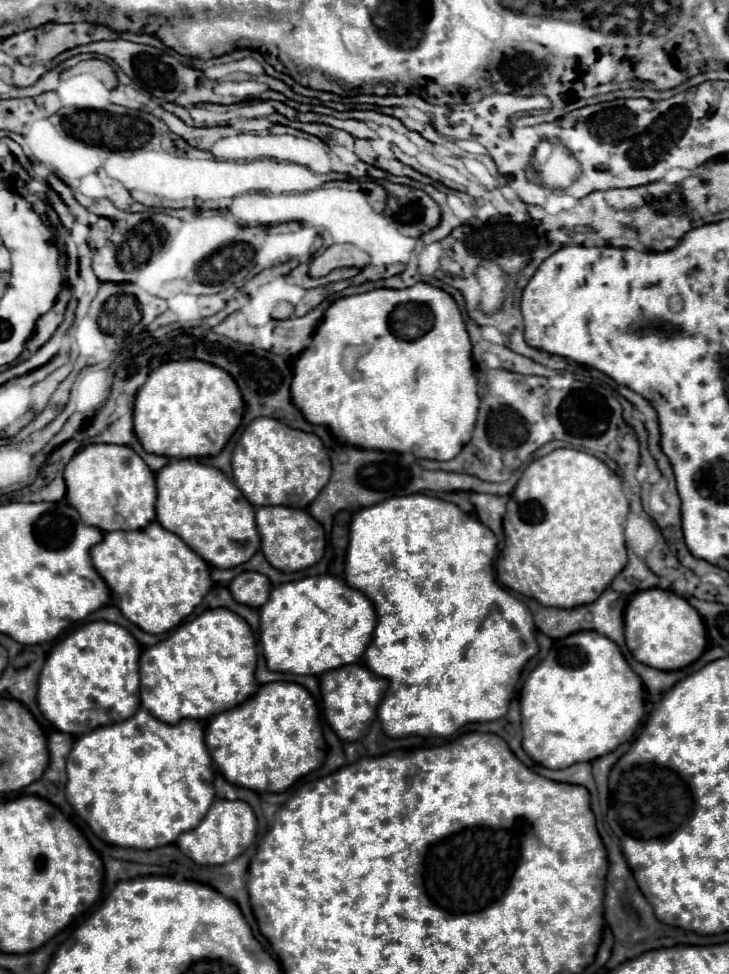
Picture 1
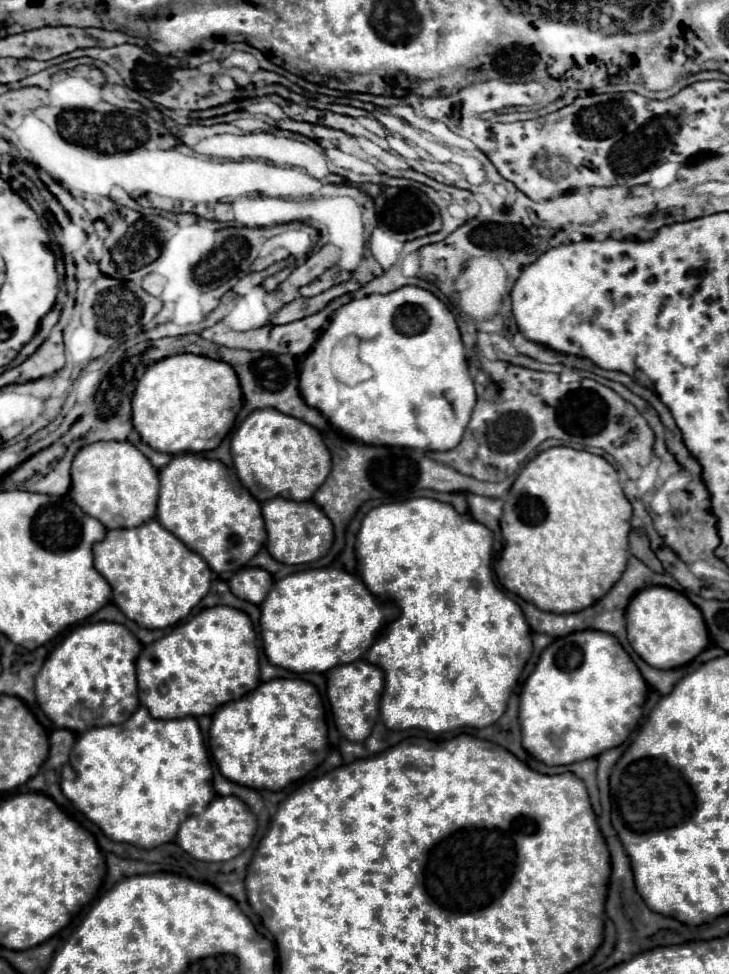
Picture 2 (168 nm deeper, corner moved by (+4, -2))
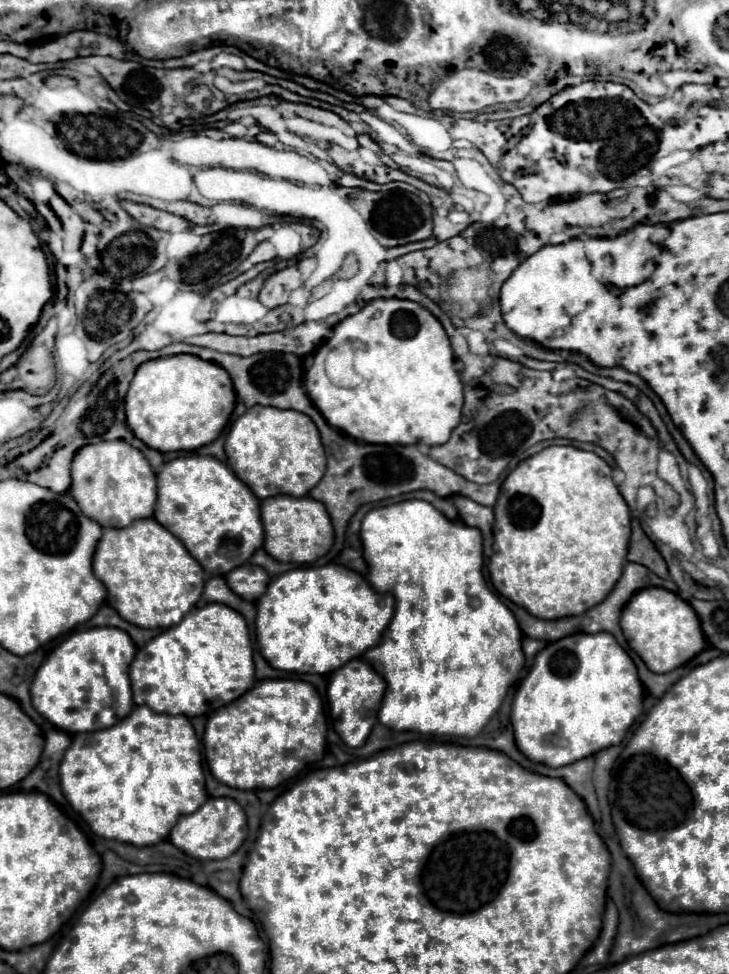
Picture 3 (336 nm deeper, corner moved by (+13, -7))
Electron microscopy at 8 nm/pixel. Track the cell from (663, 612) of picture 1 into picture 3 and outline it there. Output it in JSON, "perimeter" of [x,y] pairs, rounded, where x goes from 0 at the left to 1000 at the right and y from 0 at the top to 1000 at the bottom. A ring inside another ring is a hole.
{"perimeter":[[[907,603],[882,605],[866,613],[852,631],[852,646],[866,666],[888,681],[896,691],[918,691],[940,683],[970,662],[959,633],[951,623],[929,609]]]}

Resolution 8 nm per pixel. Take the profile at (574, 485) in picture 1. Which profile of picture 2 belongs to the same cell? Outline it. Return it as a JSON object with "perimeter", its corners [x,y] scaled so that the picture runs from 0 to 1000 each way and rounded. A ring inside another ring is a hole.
{"perimeter":[[[763,458],[754,460],[749,464],[741,464],[733,472],[727,472],[719,483],[713,485],[713,489],[708,491],[705,499],[697,505],[697,511],[691,515],[691,530],[686,534],[686,541],[690,550],[690,563],[678,577],[678,587],[683,598],[711,610],[716,616],[735,620],[738,624],[749,626],[749,628],[760,628],[760,630],[774,630],[774,628],[793,628],[798,624],[807,624],[809,620],[815,620],[820,614],[826,614],[842,600],[845,595],[853,591],[856,581],[859,581],[859,567],[861,567],[861,546],[864,546],[864,530],[867,530],[867,520],[859,513],[850,497],[848,497],[848,487],[845,483],[826,470],[826,468],[815,468],[809,464],[801,462],[787,462],[779,458]]]}

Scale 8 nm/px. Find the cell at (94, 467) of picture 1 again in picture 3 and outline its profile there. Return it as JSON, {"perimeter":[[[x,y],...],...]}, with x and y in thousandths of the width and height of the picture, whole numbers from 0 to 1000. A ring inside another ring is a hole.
{"perimeter":[[[139,453],[117,457],[106,463],[97,477],[97,508],[111,518],[119,531],[128,531],[139,541],[171,541],[185,533],[207,531],[215,514],[215,492],[202,469],[177,455]]]}

